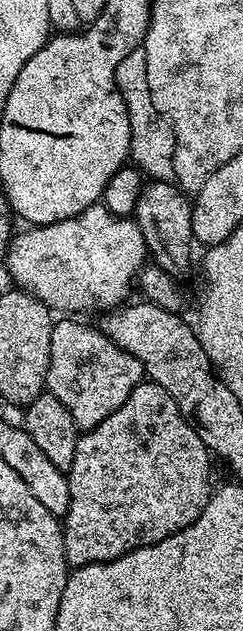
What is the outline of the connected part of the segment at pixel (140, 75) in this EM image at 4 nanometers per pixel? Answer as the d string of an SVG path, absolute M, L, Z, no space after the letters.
M139 47L124 55L120 67L116 67L116 83L130 120L129 160L147 178L156 181L174 181L174 132L152 103L152 91L148 91L145 48Z

